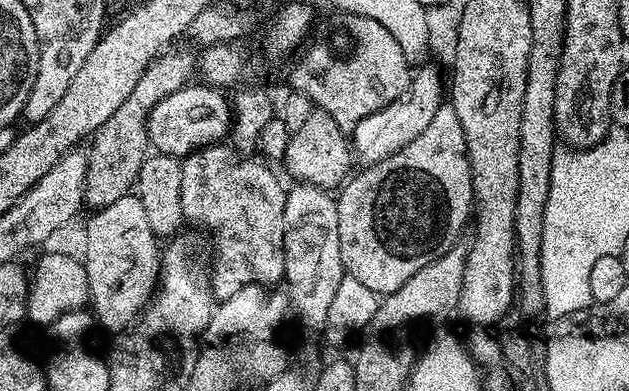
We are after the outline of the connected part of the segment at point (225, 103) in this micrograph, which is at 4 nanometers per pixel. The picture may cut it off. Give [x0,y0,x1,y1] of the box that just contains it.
[148,84,233,159]

